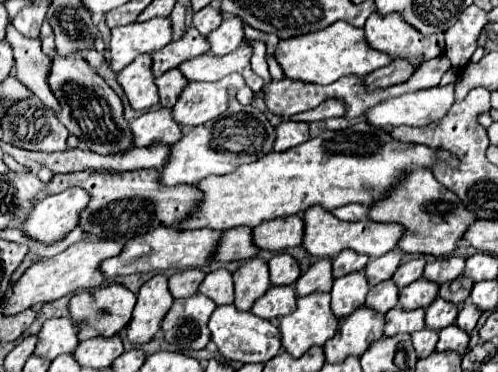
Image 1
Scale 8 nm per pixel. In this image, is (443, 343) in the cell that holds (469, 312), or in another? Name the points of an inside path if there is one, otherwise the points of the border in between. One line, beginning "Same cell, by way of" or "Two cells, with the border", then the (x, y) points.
Two cells, with the border (456, 323), (458, 325), (458, 328), (461, 328), (462, 330), (464, 330), (464, 332), (469, 333)

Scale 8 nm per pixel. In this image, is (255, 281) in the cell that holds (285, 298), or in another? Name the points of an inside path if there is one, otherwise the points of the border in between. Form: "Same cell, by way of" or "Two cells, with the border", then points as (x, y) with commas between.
Two cells, with the border (251, 311), (254, 302), (258, 300), (260, 296), (263, 296), (266, 293), (266, 290), (268, 290), (268, 288), (270, 288), (271, 285)

